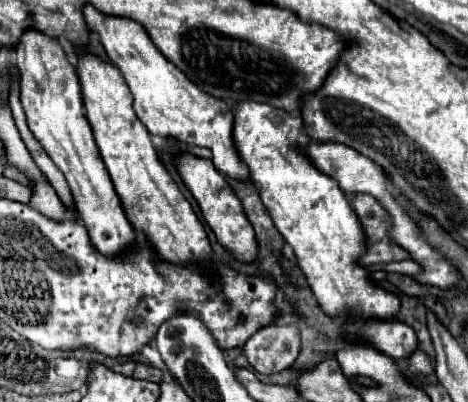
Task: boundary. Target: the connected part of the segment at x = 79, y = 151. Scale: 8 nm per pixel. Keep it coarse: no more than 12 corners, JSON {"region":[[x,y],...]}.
{"region":[[34,29],[16,47],[30,131],[94,247],[134,245],[76,69]]}

